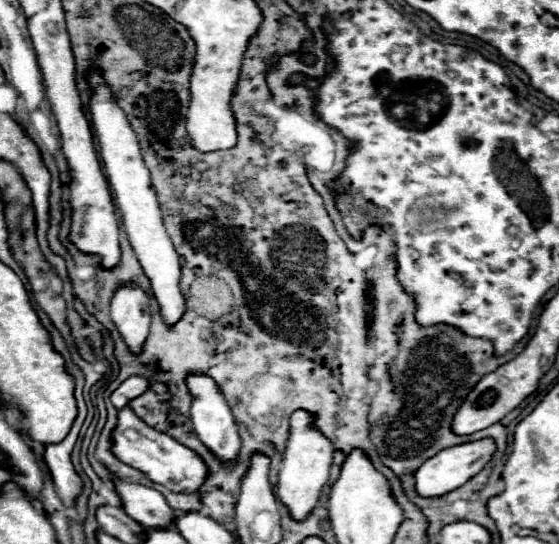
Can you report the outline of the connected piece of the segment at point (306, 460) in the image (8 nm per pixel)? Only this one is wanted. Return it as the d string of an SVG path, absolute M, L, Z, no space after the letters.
M305 410L293 412L291 436L283 454L283 468L279 472L279 484L277 484L277 498L289 510L291 518L297 522L305 520L317 508L321 488L329 480L329 466L333 458L331 442L327 442L327 438L323 438L323 434L319 434L319 430L311 426L311 422L313 418Z

